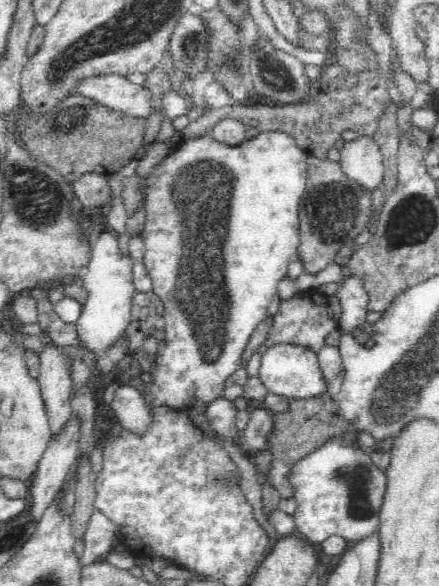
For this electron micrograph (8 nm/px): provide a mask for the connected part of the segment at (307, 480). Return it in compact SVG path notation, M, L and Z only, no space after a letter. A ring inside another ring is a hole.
M341 436L331 437L321 448L301 458L288 474L288 483L293 489L293 498L297 508L292 518L296 528L308 543L317 544L327 540L329 536L341 536L345 541L353 542L371 532L379 531L380 510L384 501L387 475L378 469L372 460L372 450L360 447L357 442L347 446Z

